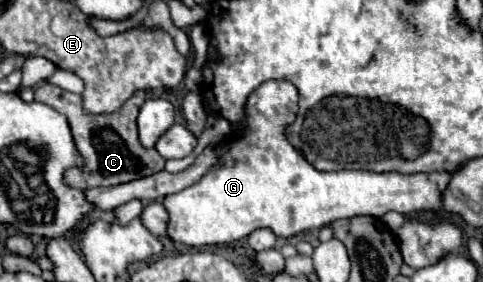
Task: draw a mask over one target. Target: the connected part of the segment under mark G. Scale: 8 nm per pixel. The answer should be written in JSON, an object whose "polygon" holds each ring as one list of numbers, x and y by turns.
{"polygon":[[266,81,246,101,244,121,232,123,230,135,224,139,226,151,218,157,216,165,194,185,180,193,168,195,164,207,170,213,168,237,188,247,234,243,248,237,254,229,268,227,278,237,292,237,302,231,320,229,338,219,350,219,358,215,382,217,388,211,412,215,416,211,440,211,444,191,454,173,432,171,432,173,374,173,374,171,318,171,304,155,294,149,286,139,286,127,296,119,298,113,298,89,290,81]]}

